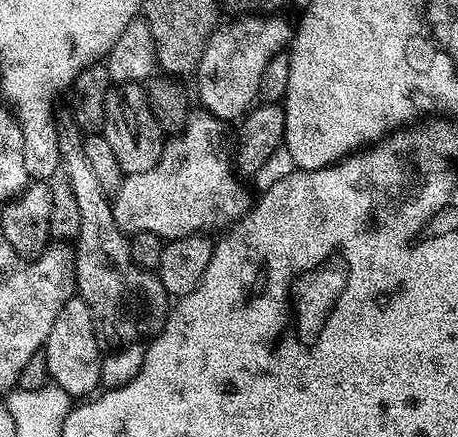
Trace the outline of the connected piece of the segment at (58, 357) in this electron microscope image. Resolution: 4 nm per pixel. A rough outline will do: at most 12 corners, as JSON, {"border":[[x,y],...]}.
{"border":[[64,302],[44,351],[70,397],[101,385],[104,352],[90,307]]}

